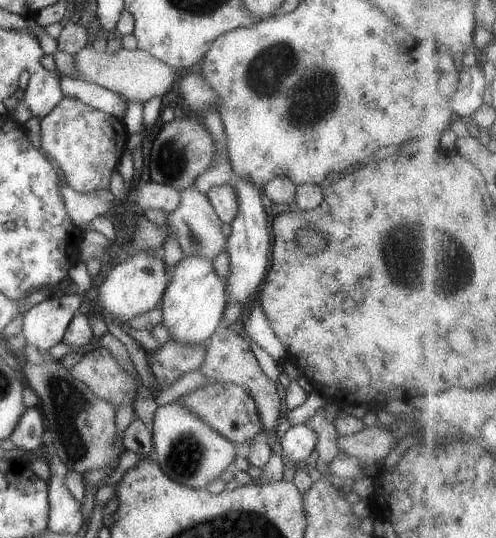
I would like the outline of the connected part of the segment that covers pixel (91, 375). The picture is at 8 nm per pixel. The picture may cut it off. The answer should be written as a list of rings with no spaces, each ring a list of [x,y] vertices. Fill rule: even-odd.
[[[97,350],[81,355],[81,360],[70,368],[64,368],[73,379],[84,383],[95,397],[107,401],[116,408],[122,404],[133,404],[138,379],[133,379],[115,362],[107,351]]]

